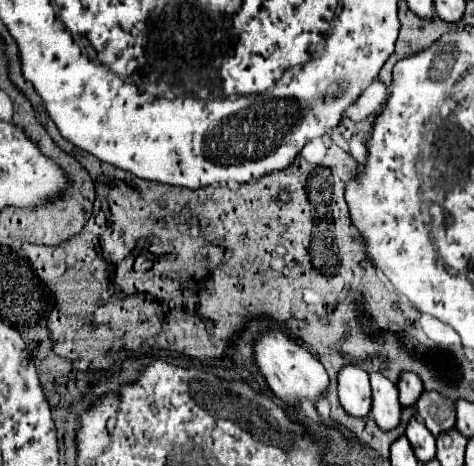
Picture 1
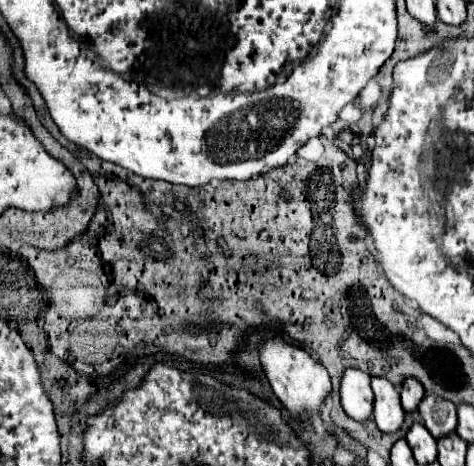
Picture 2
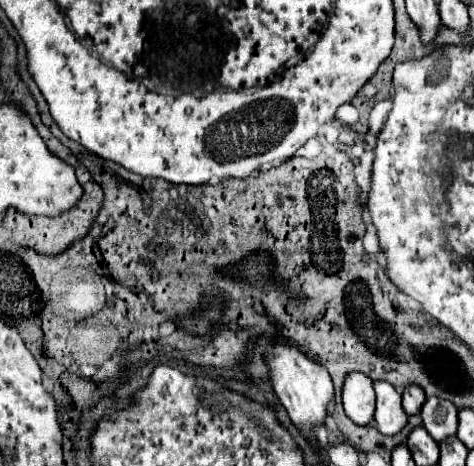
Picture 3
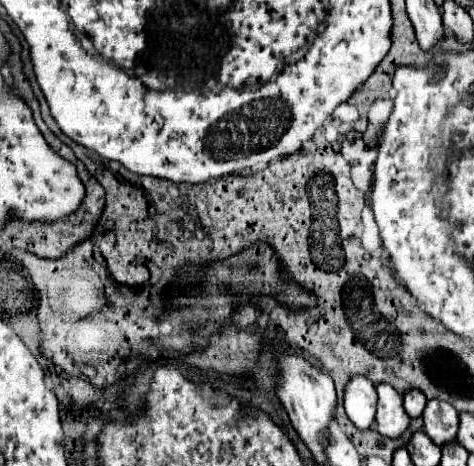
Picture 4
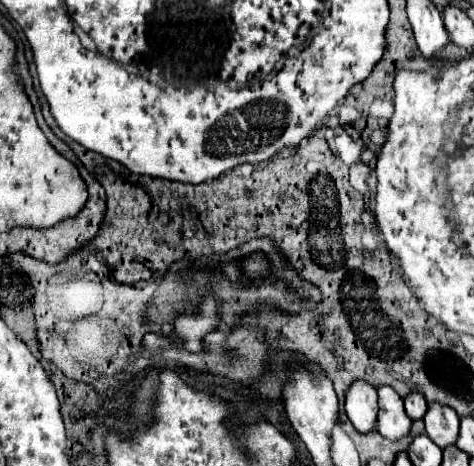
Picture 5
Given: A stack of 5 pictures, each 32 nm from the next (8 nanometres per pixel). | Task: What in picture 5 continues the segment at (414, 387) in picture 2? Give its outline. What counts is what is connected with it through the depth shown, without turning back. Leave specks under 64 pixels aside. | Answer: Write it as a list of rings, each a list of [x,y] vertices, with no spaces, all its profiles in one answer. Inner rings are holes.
[[[412,392],[412,396],[406,396],[404,406],[406,406],[406,414],[412,420],[422,420],[424,414],[426,414],[426,410],[428,410],[428,404],[426,404],[424,396],[420,396],[418,392]]]

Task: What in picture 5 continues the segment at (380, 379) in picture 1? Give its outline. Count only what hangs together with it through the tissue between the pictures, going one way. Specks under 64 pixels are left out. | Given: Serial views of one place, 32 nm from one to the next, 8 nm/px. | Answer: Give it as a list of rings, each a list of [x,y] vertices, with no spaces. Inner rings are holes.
[[[378,388],[378,424],[376,432],[380,432],[386,440],[402,440],[410,434],[412,420],[404,412],[402,398],[392,388]]]

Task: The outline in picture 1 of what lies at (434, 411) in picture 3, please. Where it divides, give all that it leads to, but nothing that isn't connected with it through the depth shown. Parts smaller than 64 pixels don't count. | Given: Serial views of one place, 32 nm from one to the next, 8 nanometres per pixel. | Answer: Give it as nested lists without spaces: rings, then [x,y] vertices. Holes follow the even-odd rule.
[[[424,392],[416,402],[416,410],[432,436],[440,436],[456,428],[456,406],[438,392]]]

